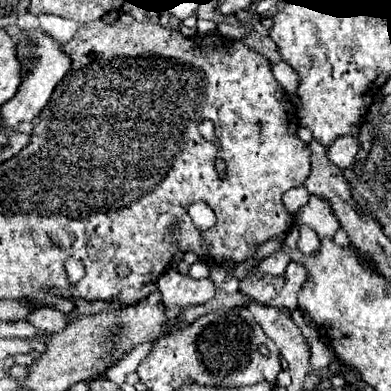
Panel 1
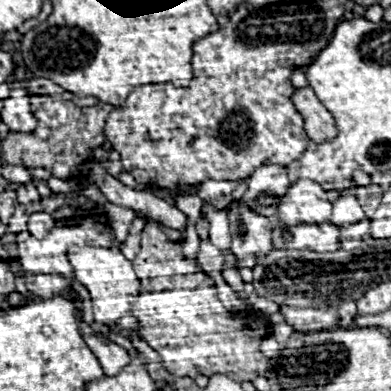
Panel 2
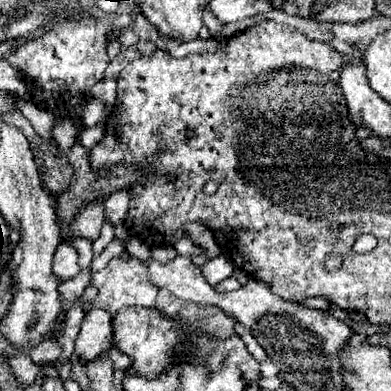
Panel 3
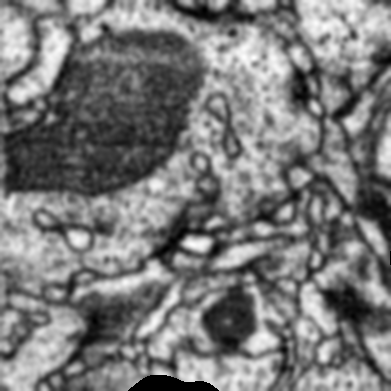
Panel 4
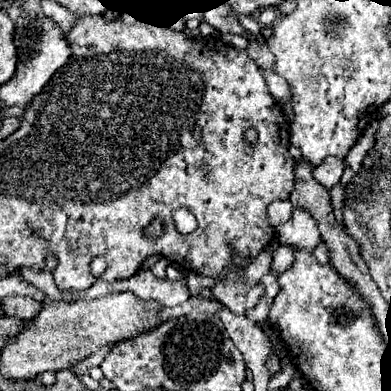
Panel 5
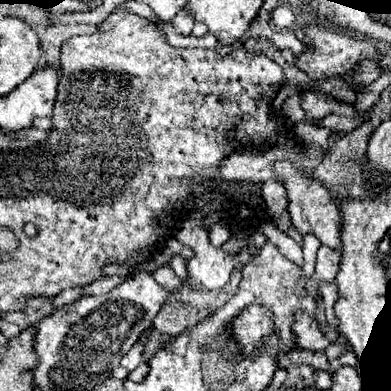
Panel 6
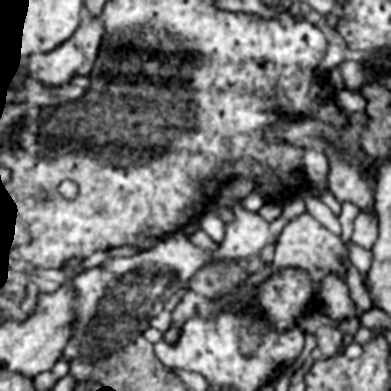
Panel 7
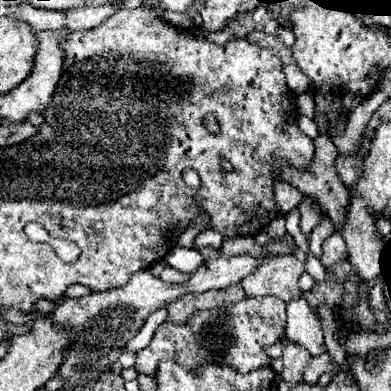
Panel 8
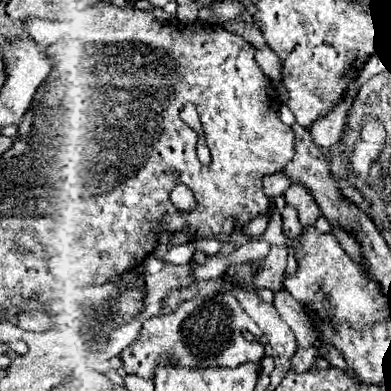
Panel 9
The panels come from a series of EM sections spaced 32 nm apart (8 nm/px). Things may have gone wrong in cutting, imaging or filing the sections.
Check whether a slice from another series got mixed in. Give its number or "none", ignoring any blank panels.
2

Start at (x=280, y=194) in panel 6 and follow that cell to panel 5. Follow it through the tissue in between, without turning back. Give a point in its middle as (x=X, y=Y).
(x=280, y=212)

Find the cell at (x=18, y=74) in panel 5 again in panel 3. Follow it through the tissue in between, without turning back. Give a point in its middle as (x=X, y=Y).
(x=365, y=108)

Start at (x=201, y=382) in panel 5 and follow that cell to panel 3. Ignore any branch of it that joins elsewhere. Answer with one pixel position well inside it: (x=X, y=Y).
(x=154, y=342)

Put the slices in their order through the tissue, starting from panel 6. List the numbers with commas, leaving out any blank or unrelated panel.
6, 7, 3, 8, 4, 9, 1, 5

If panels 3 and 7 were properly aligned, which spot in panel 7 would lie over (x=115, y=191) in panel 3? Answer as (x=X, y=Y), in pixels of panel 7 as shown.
(x=322, y=153)

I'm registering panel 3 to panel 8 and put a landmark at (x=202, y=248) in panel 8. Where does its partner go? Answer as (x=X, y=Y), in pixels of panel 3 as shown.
(x=198, y=257)

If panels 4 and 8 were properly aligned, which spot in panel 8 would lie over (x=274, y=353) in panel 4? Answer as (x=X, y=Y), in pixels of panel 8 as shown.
(x=260, y=371)

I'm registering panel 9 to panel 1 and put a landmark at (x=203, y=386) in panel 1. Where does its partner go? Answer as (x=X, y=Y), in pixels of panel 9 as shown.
(x=187, y=370)

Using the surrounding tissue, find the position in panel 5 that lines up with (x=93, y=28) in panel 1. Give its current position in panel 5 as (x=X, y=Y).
(x=96, y=22)

